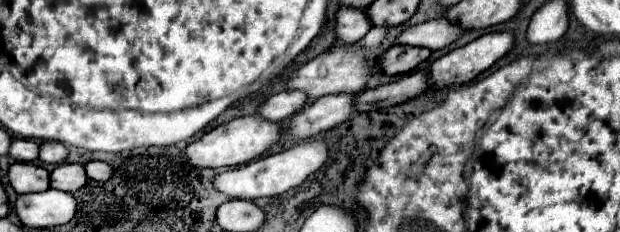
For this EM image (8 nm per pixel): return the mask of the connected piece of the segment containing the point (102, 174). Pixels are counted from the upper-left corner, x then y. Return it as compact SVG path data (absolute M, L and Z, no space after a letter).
M92 160L84 168L86 168L86 176L92 178L92 180L104 182L104 180L108 180L112 176L112 168L106 162L100 162L100 160Z

